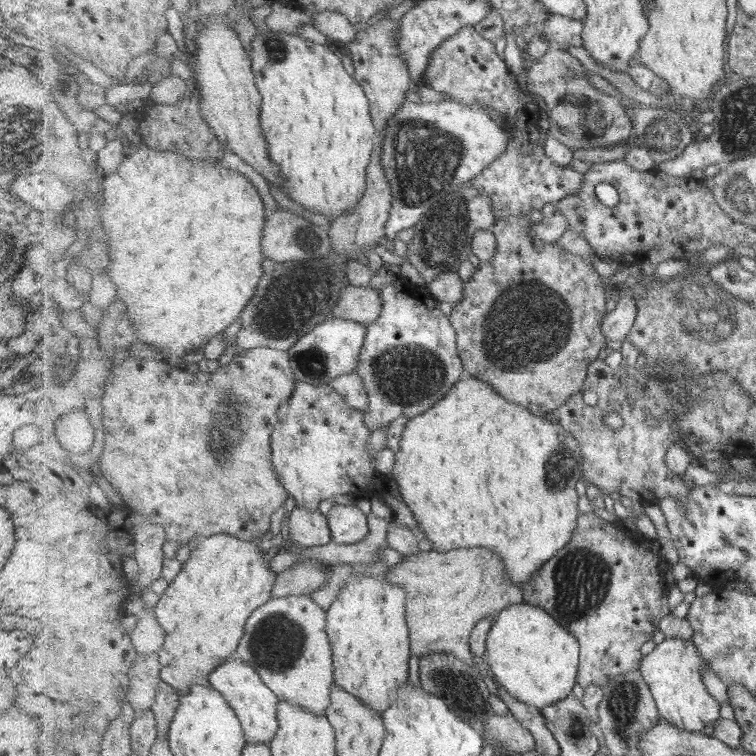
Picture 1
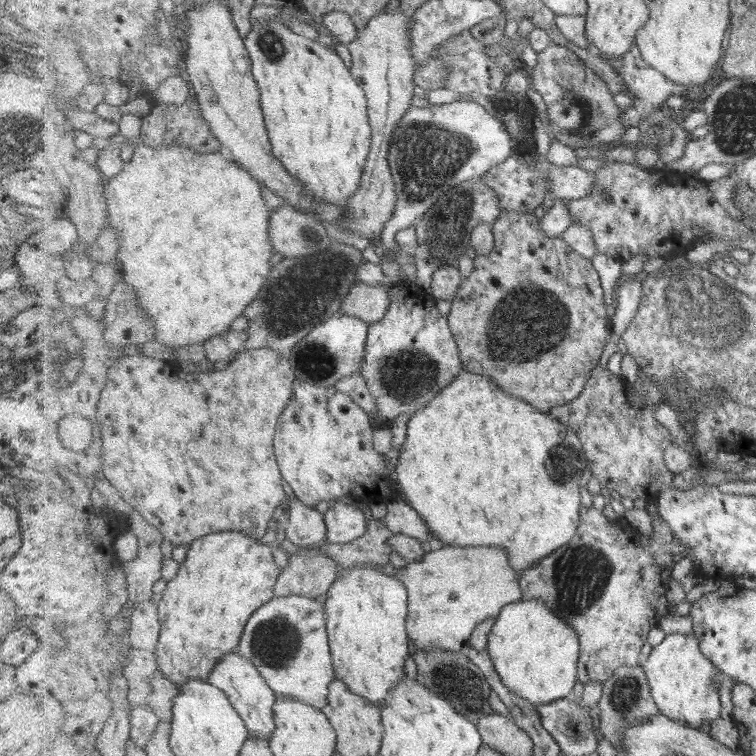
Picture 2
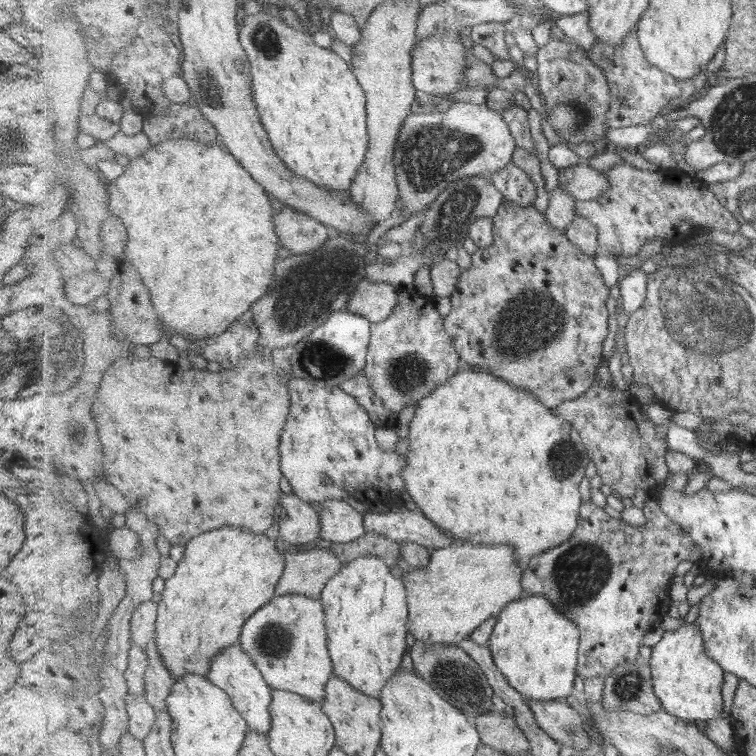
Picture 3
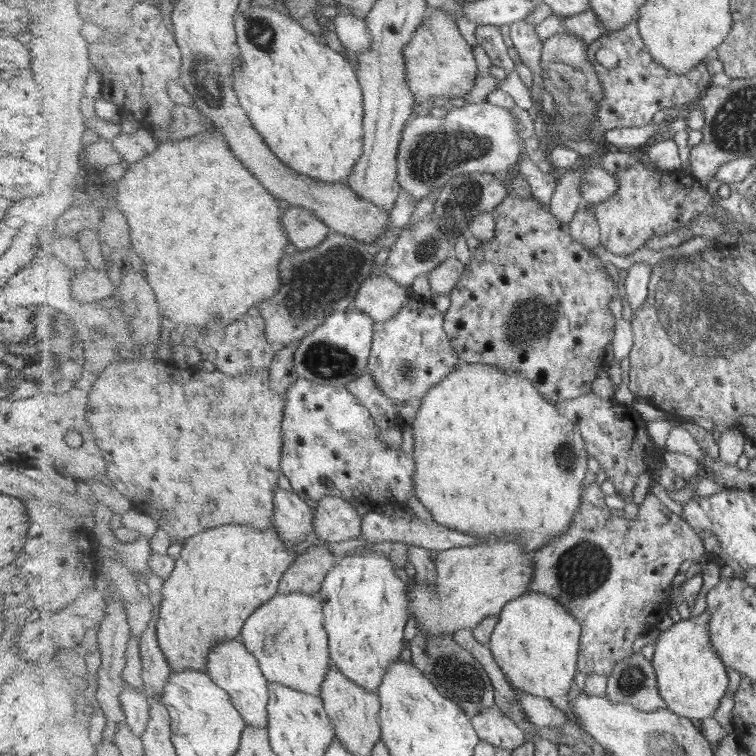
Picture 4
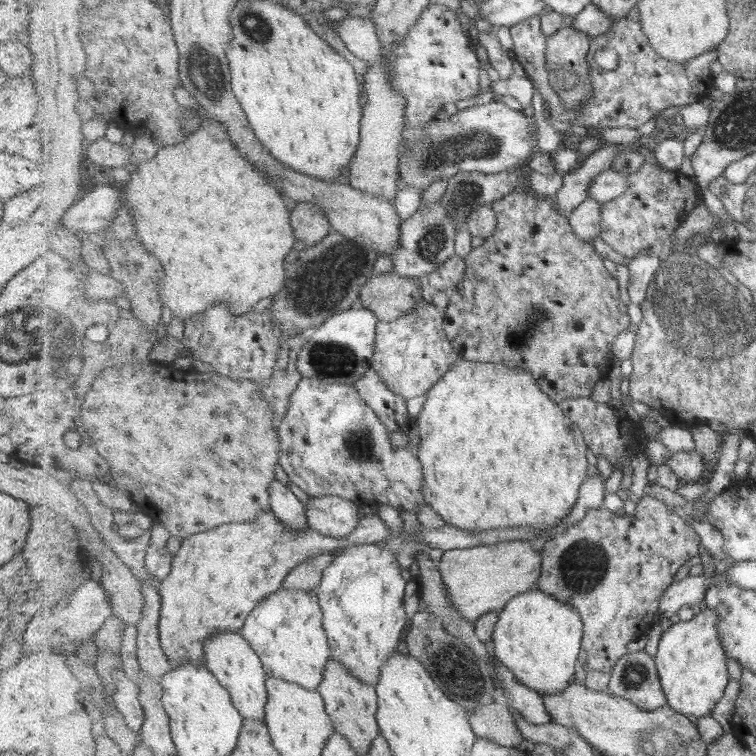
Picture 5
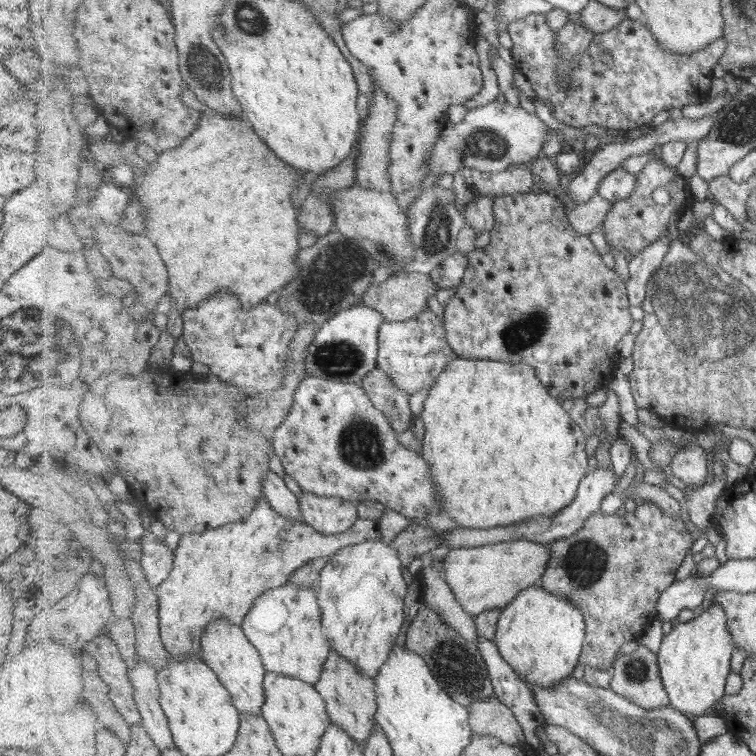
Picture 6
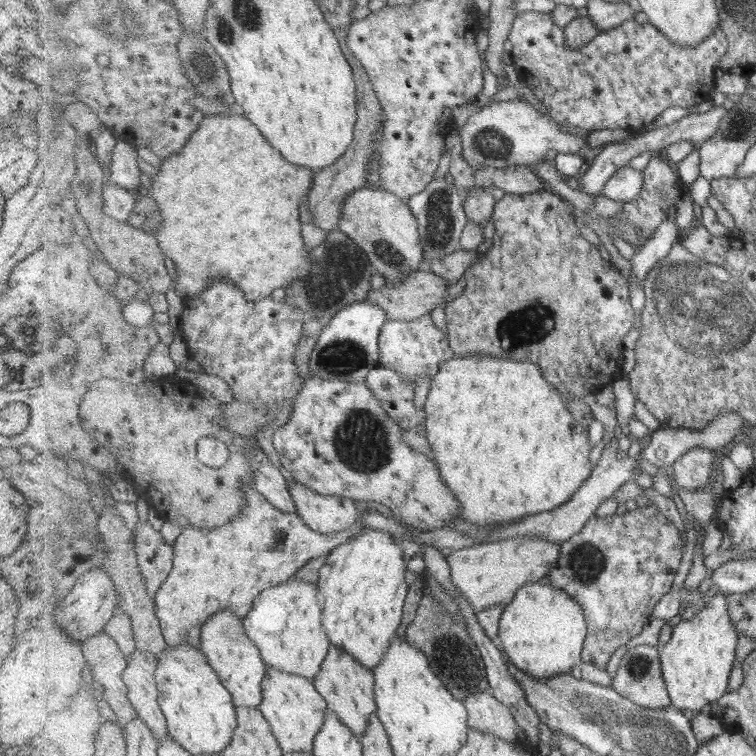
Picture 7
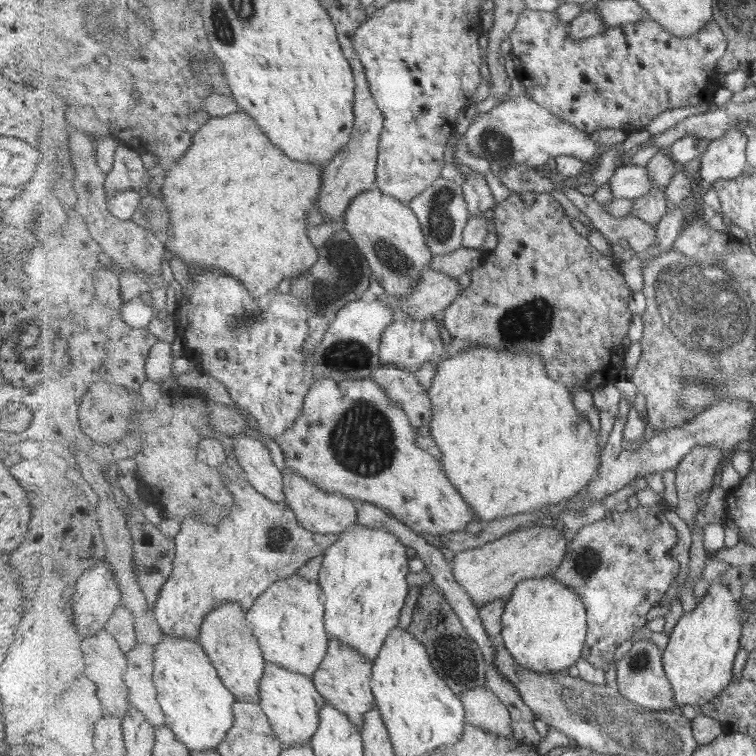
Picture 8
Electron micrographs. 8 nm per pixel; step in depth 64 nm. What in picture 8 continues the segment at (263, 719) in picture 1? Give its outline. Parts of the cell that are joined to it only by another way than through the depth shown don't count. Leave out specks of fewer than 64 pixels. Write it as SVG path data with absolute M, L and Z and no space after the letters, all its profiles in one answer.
M229 602L205 616L199 643L216 665L221 680L236 696L236 702L260 702L260 684L264 678L266 660L260 642L248 624L248 611L241 602Z

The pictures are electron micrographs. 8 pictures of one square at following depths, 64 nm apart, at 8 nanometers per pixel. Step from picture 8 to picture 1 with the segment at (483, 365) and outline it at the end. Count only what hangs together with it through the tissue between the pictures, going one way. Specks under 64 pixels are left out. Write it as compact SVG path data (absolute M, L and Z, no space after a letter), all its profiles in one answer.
M466 373L460 382L449 390L443 400L439 400L433 408L408 421L403 433L401 449L395 453L391 477L400 490L404 504L411 509L411 513L416 519L420 536L426 537L431 542L433 550L449 552L459 549L482 548L497 552L505 562L504 566L508 570L510 583L525 589L525 586L532 582L544 568L544 564L553 559L573 539L581 516L579 506L577 506L581 500L581 492L577 492L577 484L581 484L583 471L585 471L585 459L582 458L581 440L577 440L577 436L571 435L569 428L560 425L552 419L551 415L537 416L524 405L507 400L491 384L485 384L479 377Z

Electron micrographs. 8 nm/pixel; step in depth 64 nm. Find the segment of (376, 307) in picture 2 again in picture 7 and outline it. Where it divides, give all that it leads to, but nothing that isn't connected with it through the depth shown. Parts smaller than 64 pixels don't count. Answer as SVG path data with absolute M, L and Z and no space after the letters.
M417 270L405 277L401 283L385 284L381 289L371 290L367 299L385 309L388 321L413 321L430 314L437 305L445 309L450 300L447 296L448 286L449 284L432 270Z

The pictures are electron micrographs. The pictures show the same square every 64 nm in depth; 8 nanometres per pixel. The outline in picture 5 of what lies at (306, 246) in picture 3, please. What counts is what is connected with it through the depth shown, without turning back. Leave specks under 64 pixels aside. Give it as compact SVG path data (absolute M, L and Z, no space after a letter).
M311 202L297 204L292 209L291 221L297 239L302 240L305 246L317 244L333 232L325 210Z

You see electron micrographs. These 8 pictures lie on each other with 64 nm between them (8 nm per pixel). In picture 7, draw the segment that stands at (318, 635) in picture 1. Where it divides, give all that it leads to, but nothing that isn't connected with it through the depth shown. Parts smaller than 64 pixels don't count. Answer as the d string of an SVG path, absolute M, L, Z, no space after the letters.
M294 578L261 592L243 620L245 630L260 649L268 668L277 668L314 681L333 646L323 618L324 604L318 584Z

